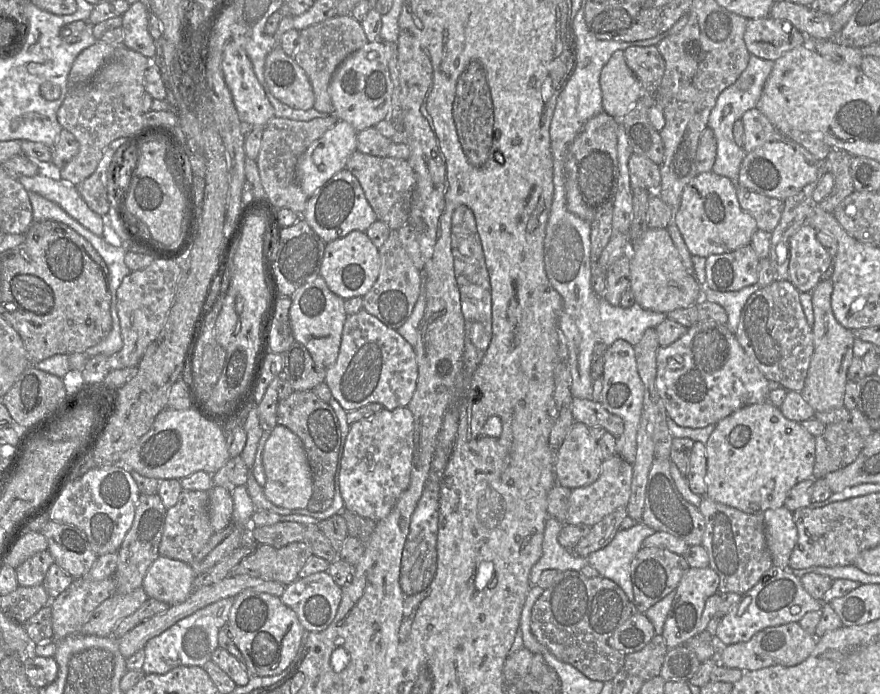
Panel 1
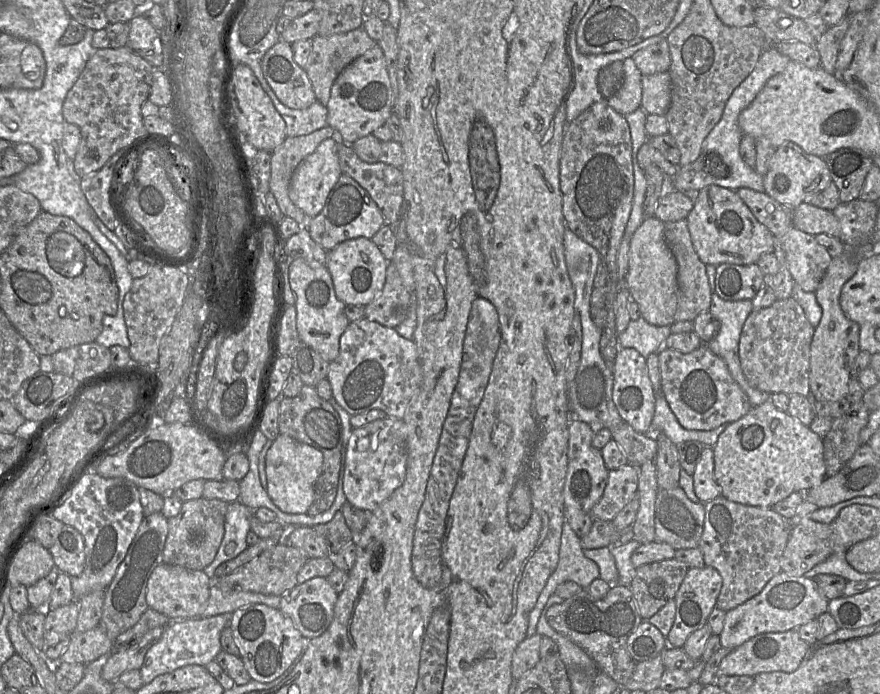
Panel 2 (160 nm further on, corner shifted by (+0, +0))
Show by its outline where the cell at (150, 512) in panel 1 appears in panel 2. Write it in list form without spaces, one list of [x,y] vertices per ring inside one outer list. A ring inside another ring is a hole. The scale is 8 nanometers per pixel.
[[[162,512],[145,516],[131,545],[129,546],[124,560],[118,566],[112,582],[106,588],[100,625],[106,630],[107,635],[114,642],[114,646],[118,635],[133,627],[139,621],[142,614],[149,608],[146,600],[147,582],[154,568],[163,562],[163,550],[167,535],[168,519]]]

